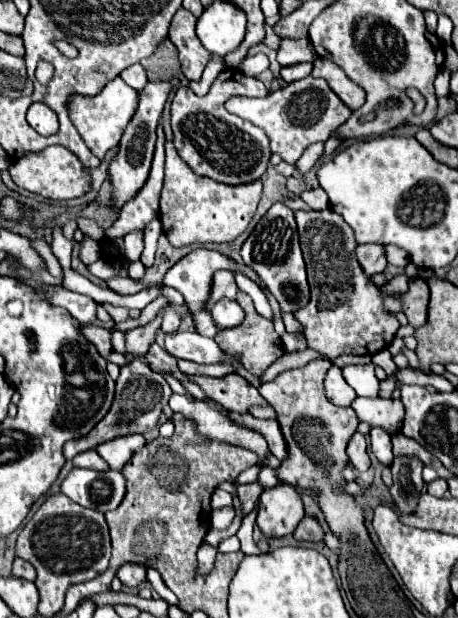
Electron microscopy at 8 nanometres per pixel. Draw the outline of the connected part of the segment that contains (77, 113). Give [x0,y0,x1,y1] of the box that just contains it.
[68,76,138,160]

